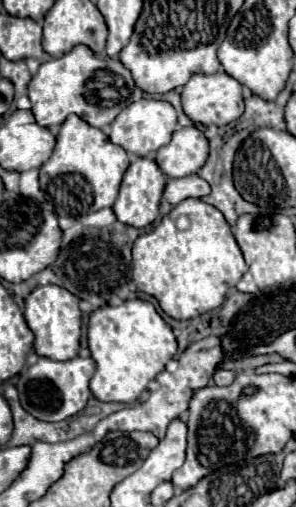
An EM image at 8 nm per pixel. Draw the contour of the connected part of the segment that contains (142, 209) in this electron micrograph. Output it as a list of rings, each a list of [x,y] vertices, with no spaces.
[[[151,157],[135,159],[129,165],[129,169],[127,169],[127,173],[123,177],[119,197],[117,197],[115,205],[113,205],[113,211],[115,211],[117,219],[121,223],[125,223],[125,225],[131,225],[131,227],[147,227],[147,225],[151,225],[159,215],[159,201],[163,197],[165,183],[167,183],[167,175],[159,169],[159,165]]]

